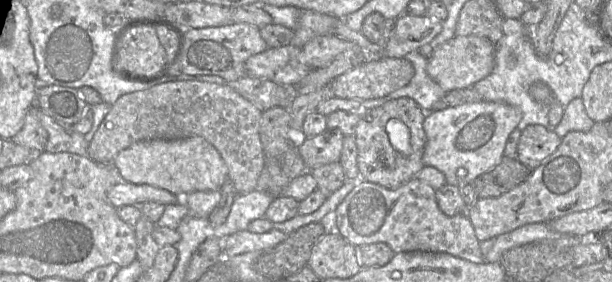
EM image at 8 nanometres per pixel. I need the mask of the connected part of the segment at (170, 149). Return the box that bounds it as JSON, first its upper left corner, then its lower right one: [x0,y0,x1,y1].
[112,136,228,197]

